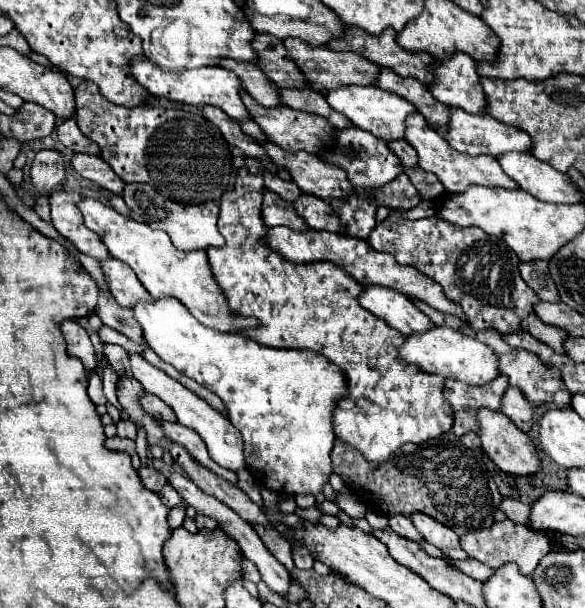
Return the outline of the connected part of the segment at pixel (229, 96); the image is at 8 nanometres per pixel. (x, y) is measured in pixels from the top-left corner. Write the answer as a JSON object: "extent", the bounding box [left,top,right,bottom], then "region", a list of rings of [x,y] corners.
{"extent":[132,59,250,123],"region":[[[134,59],[132,61],[132,75],[134,79],[148,89],[152,95],[156,97],[166,97],[170,101],[178,101],[178,103],[186,103],[192,107],[202,107],[202,105],[214,105],[220,107],[224,113],[228,113],[234,121],[242,123],[242,121],[250,121],[250,115],[240,99],[240,91],[242,91],[242,83],[240,79],[222,67],[200,67],[200,69],[190,69],[190,71],[164,71],[158,69],[156,65],[152,65],[148,59]]]}

